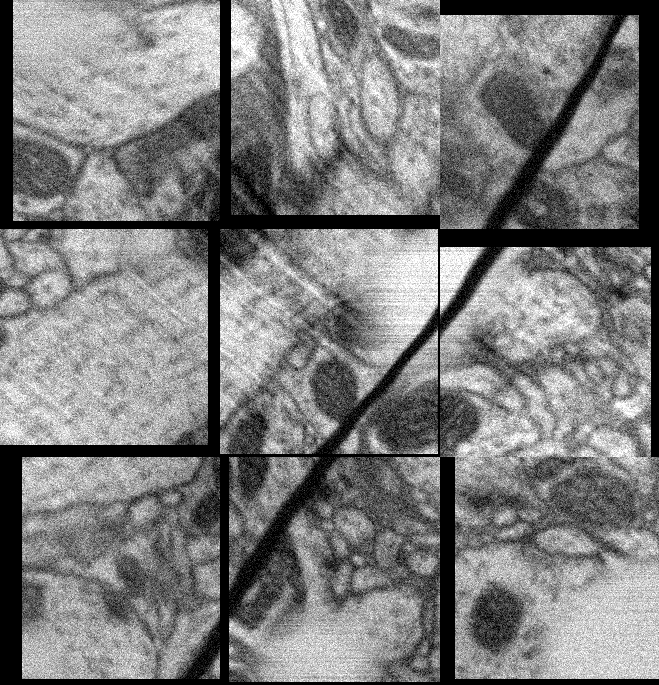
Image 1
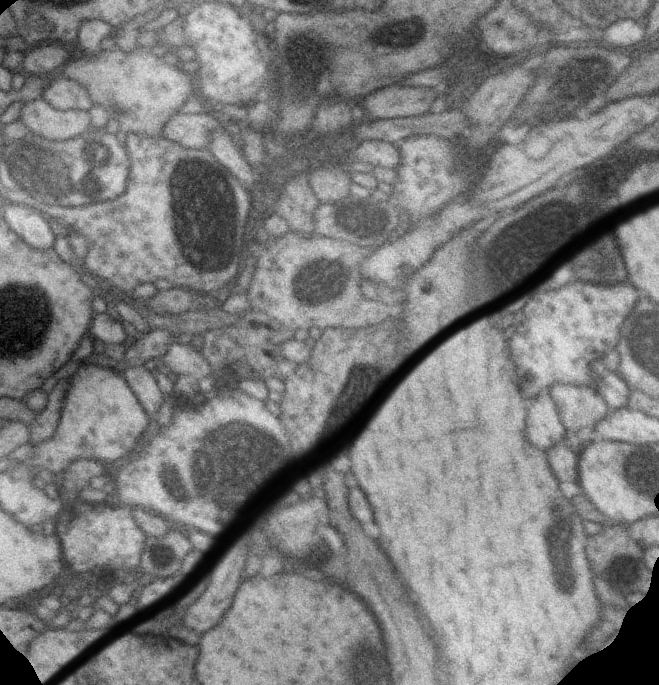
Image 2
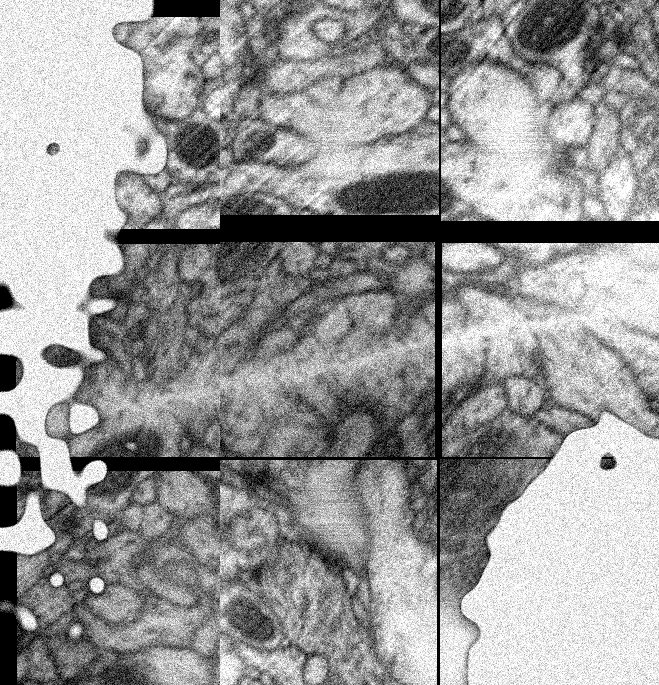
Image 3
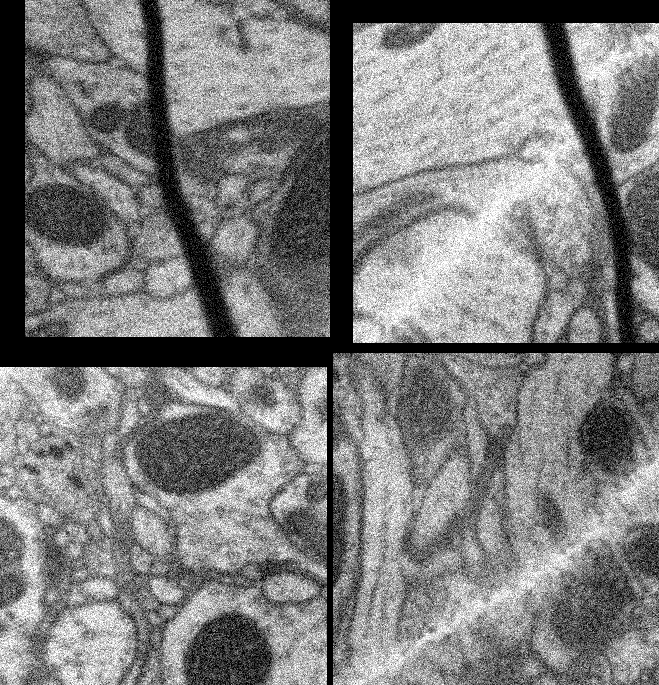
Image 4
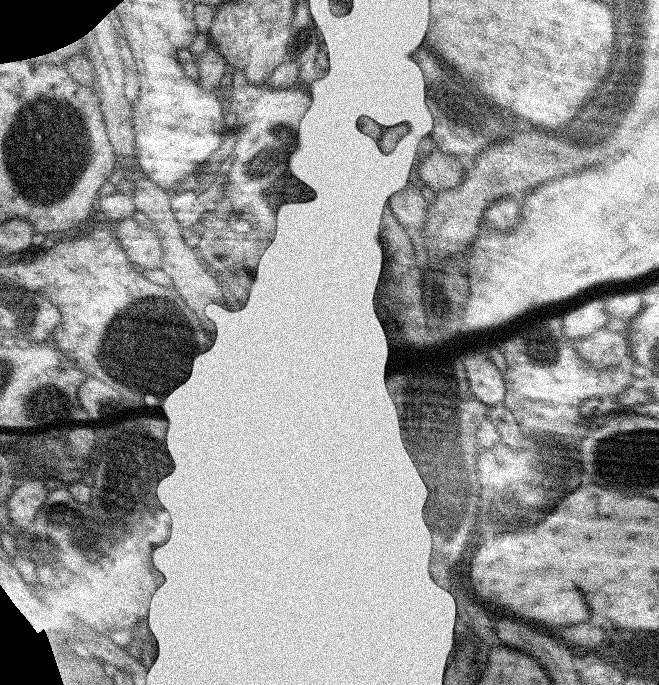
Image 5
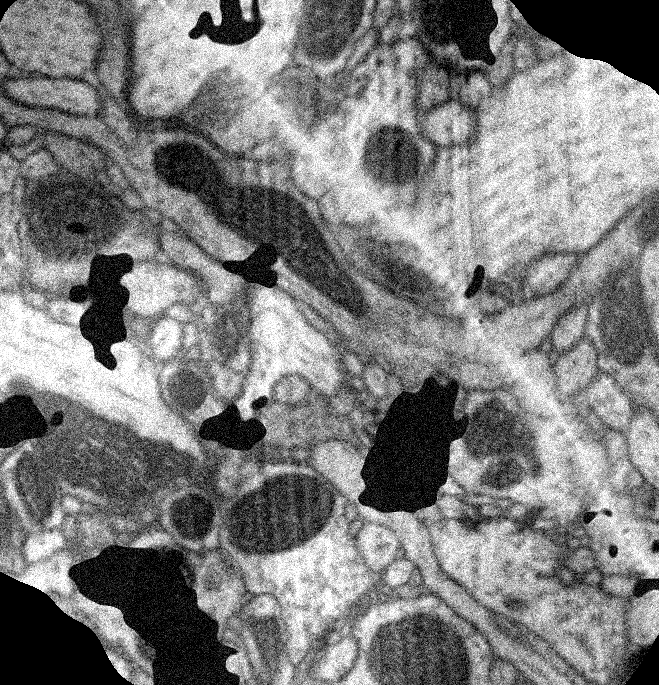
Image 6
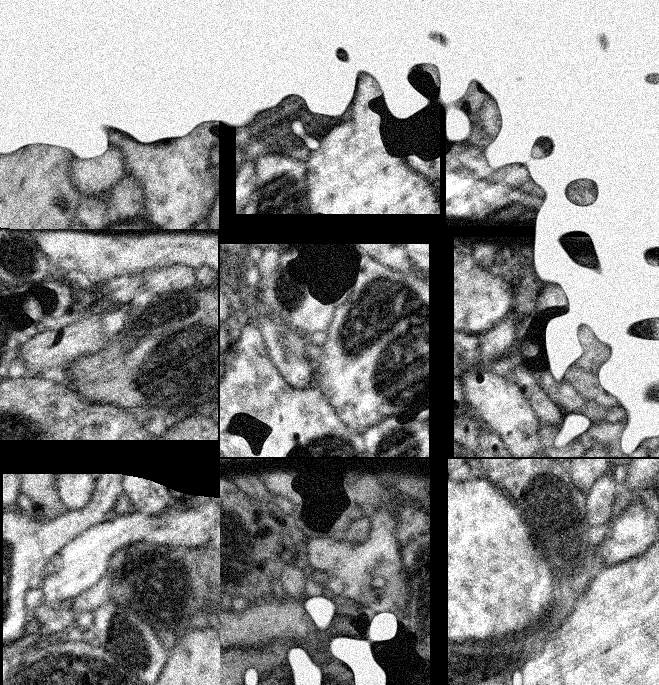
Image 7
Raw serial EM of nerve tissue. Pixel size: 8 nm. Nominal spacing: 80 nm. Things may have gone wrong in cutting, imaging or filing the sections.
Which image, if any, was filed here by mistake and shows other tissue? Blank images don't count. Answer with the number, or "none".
3

